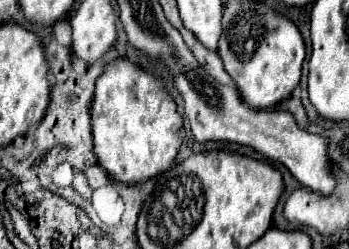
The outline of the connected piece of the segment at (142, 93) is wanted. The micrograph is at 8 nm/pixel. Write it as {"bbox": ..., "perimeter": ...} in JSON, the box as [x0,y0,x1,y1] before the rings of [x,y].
{"bbox":[92,59,184,185],"perimeter":[[[116,59],[104,67],[104,73],[96,81],[96,93],[92,101],[92,135],[94,135],[94,153],[98,157],[98,163],[108,171],[108,175],[114,181],[134,185],[158,173],[164,173],[172,167],[178,149],[184,141],[184,125],[182,117],[176,111],[176,103],[164,89],[162,81],[158,81],[148,71],[130,73],[130,61]]]}

